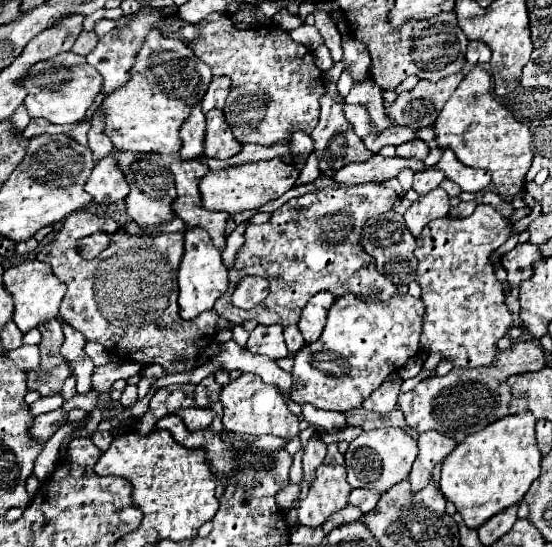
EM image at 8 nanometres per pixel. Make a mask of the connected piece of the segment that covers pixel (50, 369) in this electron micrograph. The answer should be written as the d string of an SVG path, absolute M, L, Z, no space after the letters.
M57 317L41 327L41 365L27 373L27 385L39 391L43 397L53 395L61 389L63 381L71 375L71 367L63 365L59 357L59 345L63 345L63 321Z

